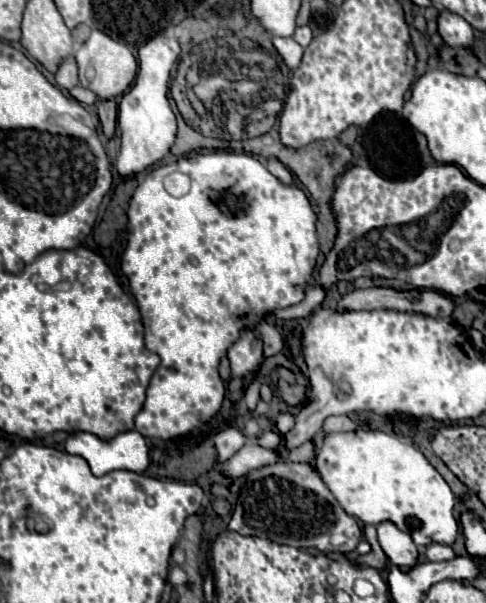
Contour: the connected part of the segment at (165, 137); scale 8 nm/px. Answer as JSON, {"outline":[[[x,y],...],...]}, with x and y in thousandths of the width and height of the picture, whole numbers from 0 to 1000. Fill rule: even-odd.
{"outline":[[[354,58],[313,61],[300,75],[284,81],[284,128],[263,154],[247,161],[243,174],[243,207],[247,207],[247,257],[239,264],[239,280],[251,294],[272,294],[300,284],[309,274],[333,267],[350,257],[350,244],[362,227],[362,191],[342,164],[346,134],[358,104],[366,101],[370,75]]]}

